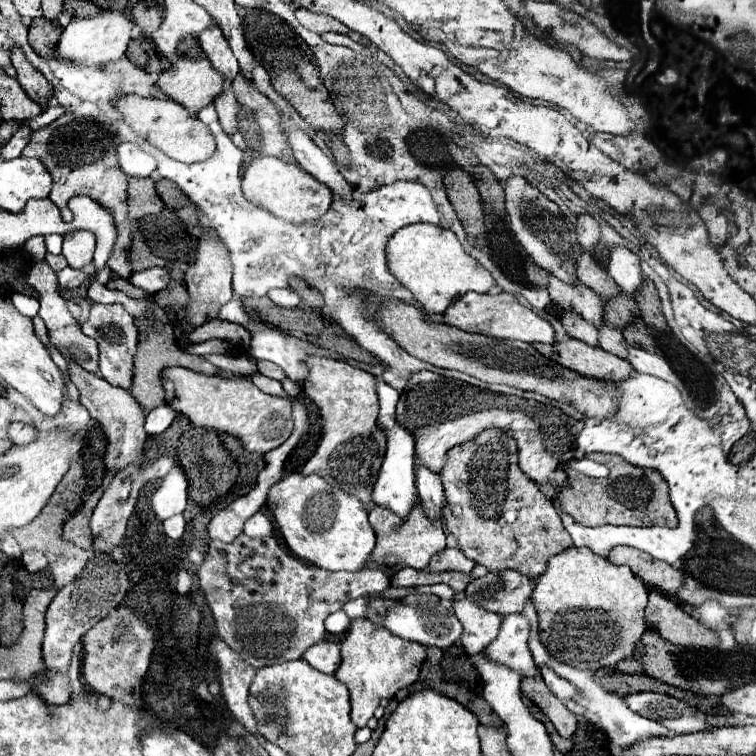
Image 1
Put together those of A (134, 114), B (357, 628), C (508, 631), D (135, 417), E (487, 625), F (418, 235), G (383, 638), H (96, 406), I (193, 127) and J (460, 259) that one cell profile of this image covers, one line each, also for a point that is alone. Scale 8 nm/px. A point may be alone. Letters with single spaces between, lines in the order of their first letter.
A I
B G
C
D H
E
F J

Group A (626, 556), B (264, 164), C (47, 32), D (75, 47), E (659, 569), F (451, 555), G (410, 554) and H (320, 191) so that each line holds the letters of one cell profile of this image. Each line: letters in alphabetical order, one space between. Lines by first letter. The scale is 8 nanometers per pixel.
A E
B H
C
D
F
G

